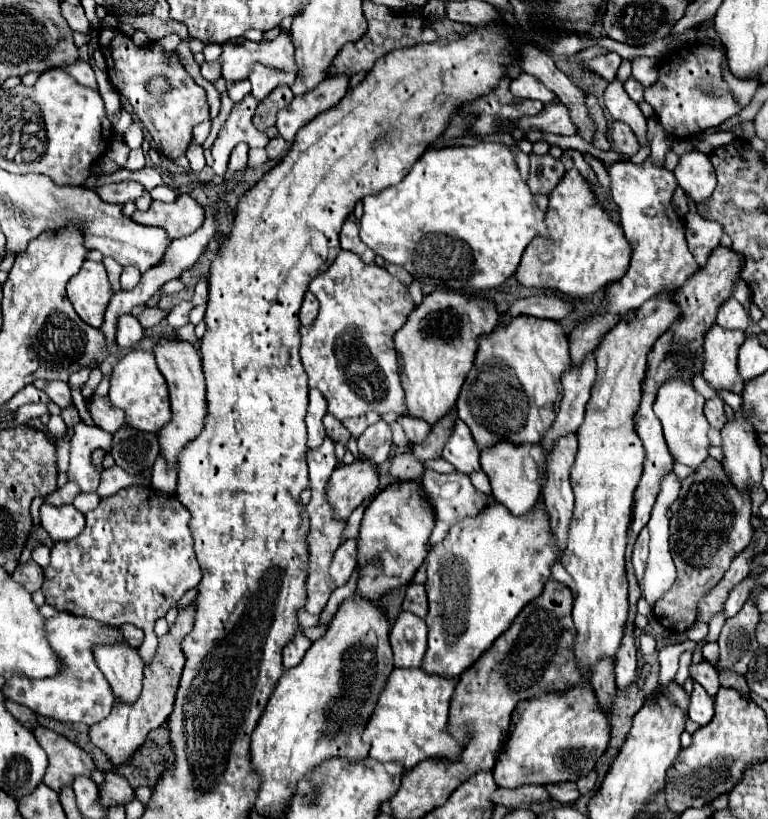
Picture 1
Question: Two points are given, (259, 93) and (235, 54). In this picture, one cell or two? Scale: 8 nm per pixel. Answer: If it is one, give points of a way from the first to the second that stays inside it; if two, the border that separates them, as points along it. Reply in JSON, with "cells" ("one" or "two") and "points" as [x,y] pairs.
{"cells":"two","points":[[248,78],[251,68],[256,63],[261,63],[266,67],[281,69],[282,71],[294,72],[295,74],[297,74]]}

